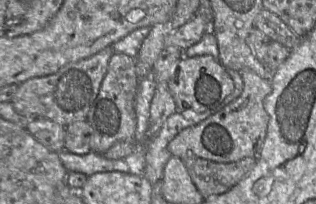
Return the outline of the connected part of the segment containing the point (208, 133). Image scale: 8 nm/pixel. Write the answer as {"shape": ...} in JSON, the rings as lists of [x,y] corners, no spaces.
{"shape":[[[250,70],[239,73],[243,80],[241,94],[205,120],[179,132],[168,145],[172,156],[183,160],[199,157],[214,162],[237,162],[258,154],[269,122],[264,99],[272,91],[272,85],[270,79],[261,78]]]}

